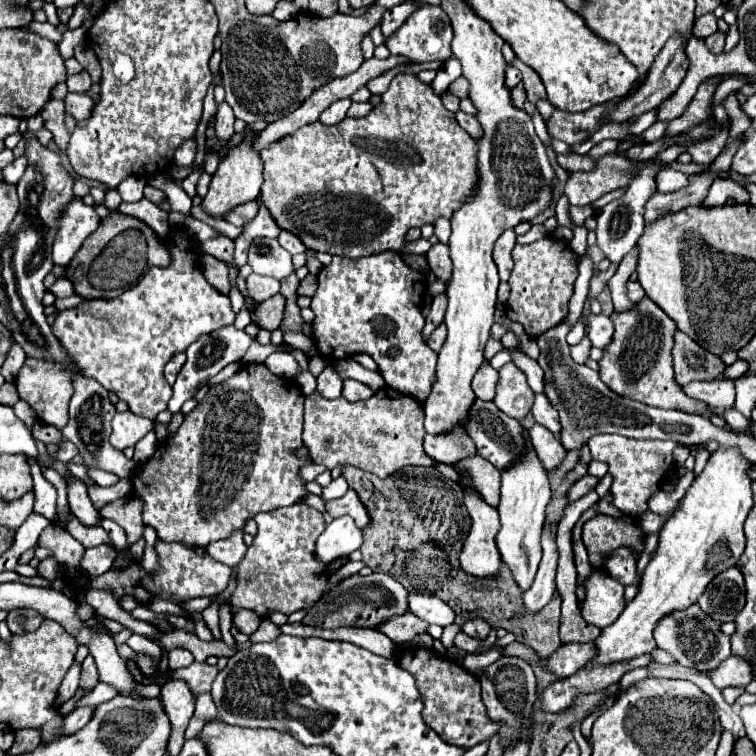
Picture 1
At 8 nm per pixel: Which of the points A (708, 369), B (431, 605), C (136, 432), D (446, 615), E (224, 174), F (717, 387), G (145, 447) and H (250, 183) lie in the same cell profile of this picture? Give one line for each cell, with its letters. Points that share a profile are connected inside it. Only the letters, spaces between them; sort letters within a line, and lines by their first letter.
A
B D
C
E H
F
G

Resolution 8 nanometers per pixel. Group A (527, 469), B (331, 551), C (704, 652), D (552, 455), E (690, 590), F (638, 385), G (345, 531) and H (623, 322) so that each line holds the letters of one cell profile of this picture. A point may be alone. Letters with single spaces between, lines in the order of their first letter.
A
B G
C
D
E
F H

